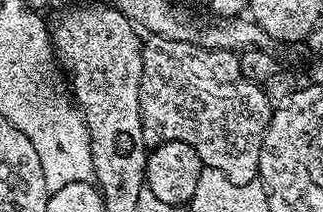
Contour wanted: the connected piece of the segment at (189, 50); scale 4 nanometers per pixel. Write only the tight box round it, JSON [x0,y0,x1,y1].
[139,34,274,184]

